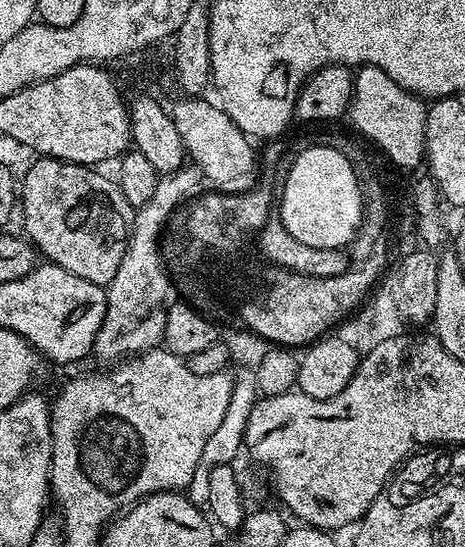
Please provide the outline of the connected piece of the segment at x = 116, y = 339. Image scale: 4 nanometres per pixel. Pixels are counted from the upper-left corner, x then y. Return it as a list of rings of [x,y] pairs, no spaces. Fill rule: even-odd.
[[[183,167],[177,173],[163,176],[156,187],[156,195],[148,199],[148,203],[134,214],[134,228],[130,231],[130,243],[126,247],[126,254],[120,263],[120,271],[116,271],[106,290],[106,315],[104,323],[94,340],[93,356],[99,357],[102,363],[117,363],[125,358],[139,353],[147,353],[149,349],[157,349],[163,344],[162,336],[166,326],[166,292],[172,289],[172,281],[164,268],[163,256],[160,252],[160,238],[163,236],[168,220],[176,209],[187,199],[193,198],[199,192],[198,181],[200,173],[197,168]]]

